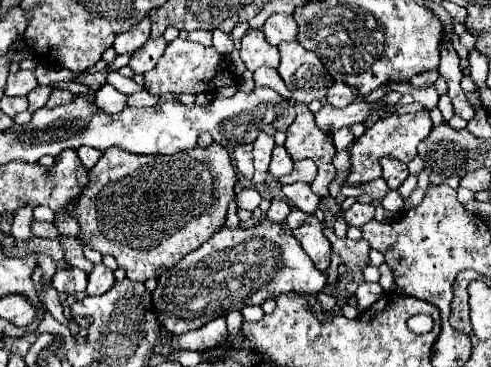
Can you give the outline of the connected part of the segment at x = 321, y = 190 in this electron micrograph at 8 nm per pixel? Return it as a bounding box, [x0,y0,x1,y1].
[286,104,336,198]

